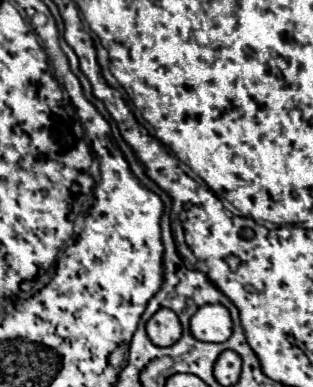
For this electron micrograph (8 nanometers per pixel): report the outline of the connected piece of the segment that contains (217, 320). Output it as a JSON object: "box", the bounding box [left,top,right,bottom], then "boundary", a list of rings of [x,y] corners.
{"box":[190,304,232,342],"boundary":[[[206,304],[192,316],[190,332],[200,342],[224,342],[232,334],[230,312],[222,304]]]}

